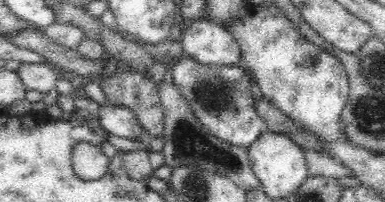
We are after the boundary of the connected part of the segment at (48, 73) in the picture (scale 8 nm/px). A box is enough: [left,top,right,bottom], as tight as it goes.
[16,63,59,94]

